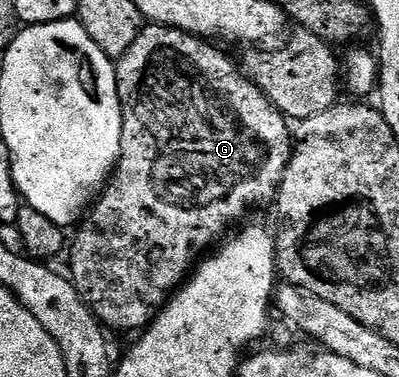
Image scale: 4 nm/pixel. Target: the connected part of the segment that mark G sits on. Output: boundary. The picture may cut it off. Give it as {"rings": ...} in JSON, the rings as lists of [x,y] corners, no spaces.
{"rings":[[[149,24],[142,29],[135,44],[127,48],[125,55],[116,59],[117,91],[121,101],[121,119],[123,120],[121,155],[117,161],[117,168],[113,171],[103,193],[96,199],[95,205],[88,211],[84,221],[80,223],[76,231],[78,232],[77,239],[74,242],[72,239],[71,249],[67,254],[67,259],[69,258],[67,274],[77,290],[77,295],[85,301],[85,307],[97,317],[97,321],[106,331],[144,331],[151,321],[151,315],[160,311],[174,291],[190,277],[198,261],[197,253],[205,249],[208,251],[222,237],[220,234],[236,218],[243,217],[252,206],[261,206],[264,202],[272,203],[277,197],[277,189],[281,186],[285,169],[295,149],[290,123],[281,111],[275,109],[267,95],[245,75],[242,67],[238,63],[236,66],[223,51],[216,50],[213,46],[216,45],[212,41],[196,34],[174,30],[172,26]]]}

